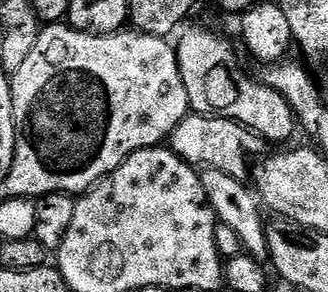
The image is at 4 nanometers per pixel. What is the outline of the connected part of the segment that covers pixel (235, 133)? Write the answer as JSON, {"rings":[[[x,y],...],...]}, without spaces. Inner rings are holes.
{"rings":[[[188,114],[174,129],[171,136],[171,149],[185,163],[198,169],[209,168],[222,171],[231,177],[244,180],[250,174],[249,155],[262,154],[263,140],[260,135],[242,127],[230,119],[216,119],[213,115]]]}

